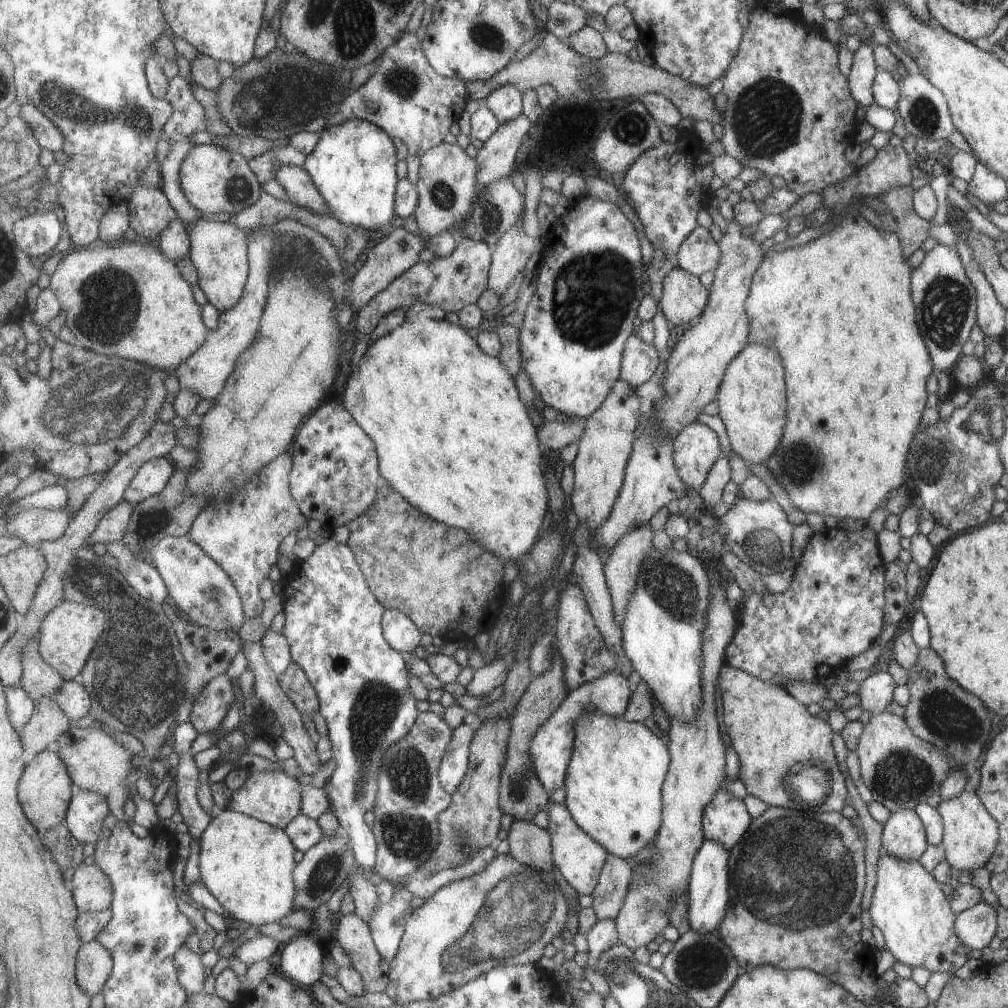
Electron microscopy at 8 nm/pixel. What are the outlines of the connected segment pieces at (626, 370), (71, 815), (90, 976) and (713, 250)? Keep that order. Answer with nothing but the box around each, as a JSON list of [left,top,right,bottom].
[[620,334,660,387],[64,789,110,844],[77,939,113,994],[676,225,721,276]]

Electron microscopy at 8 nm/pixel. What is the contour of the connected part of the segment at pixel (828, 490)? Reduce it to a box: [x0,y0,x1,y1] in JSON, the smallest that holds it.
[747,144,931,523]

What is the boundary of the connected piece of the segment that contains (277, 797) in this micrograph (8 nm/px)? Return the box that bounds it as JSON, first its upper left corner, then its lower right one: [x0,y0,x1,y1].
[231,771,303,829]

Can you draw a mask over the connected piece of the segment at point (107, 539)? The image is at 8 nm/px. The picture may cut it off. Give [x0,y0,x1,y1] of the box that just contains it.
[87,498,134,546]

